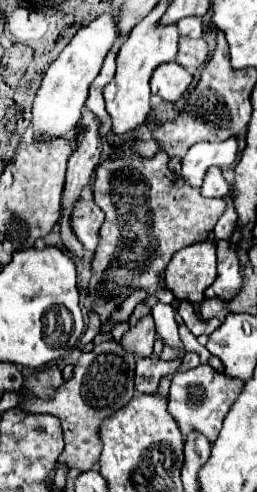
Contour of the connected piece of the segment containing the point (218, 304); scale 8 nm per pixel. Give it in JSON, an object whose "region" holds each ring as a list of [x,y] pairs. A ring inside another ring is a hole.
{"region":[[[204,299],[204,301],[200,303],[198,315],[200,315],[202,319],[212,319],[212,317],[220,315],[222,309],[224,309],[224,303],[222,303],[220,299]]]}

